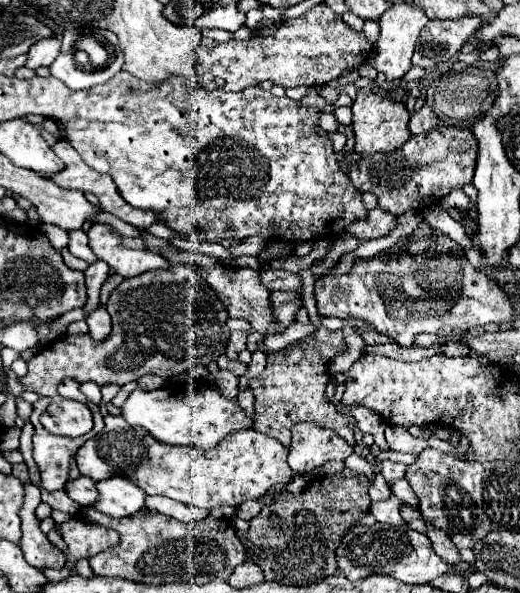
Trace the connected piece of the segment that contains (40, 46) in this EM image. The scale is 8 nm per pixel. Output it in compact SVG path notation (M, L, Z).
M47 37L47 39L37 41L27 51L27 67L37 69L41 65L51 65L55 61L55 57L59 55L59 49L61 49L59 37Z

